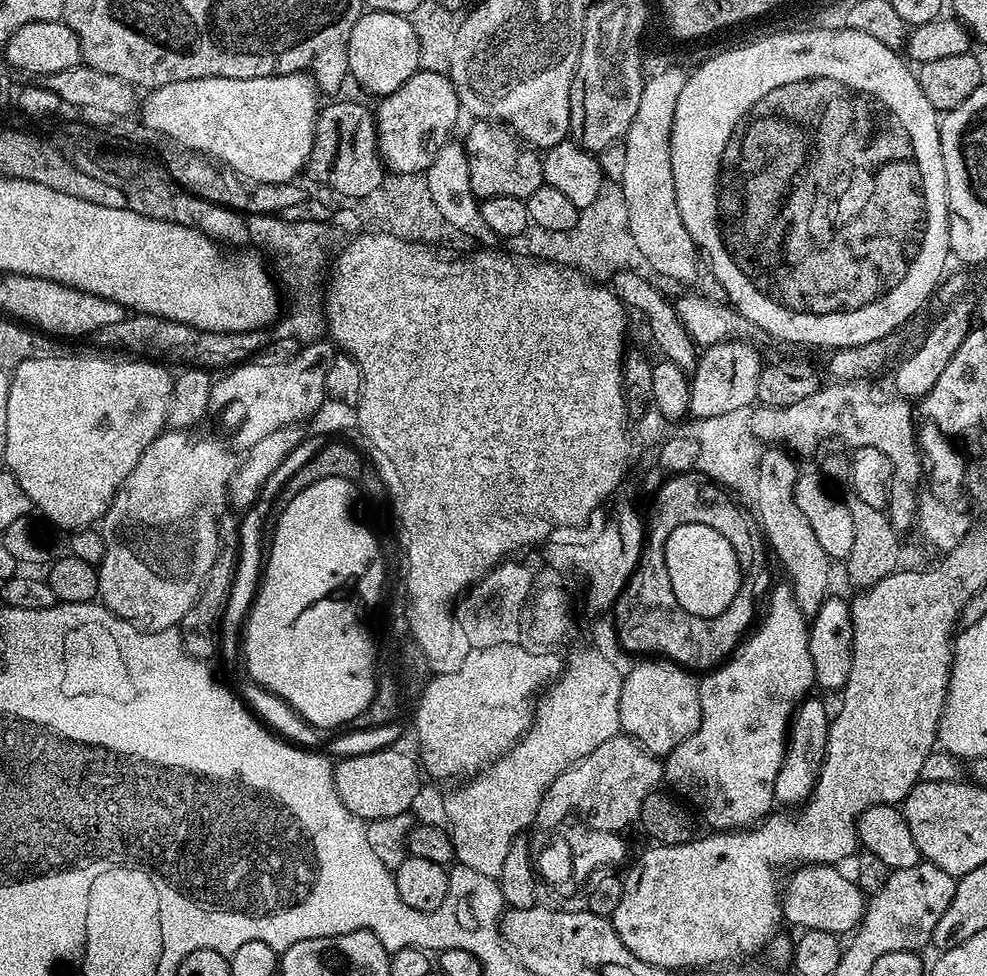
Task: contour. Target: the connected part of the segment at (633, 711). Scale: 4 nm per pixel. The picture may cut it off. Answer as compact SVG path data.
M667 658L640 661L622 676L622 694L618 698L620 732L640 741L653 756L664 758L698 730L700 719L696 717L696 708L700 704L700 686L689 669Z

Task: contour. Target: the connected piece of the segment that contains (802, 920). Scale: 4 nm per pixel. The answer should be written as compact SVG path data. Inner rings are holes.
M806 864L800 867L797 867L795 869L796 872L793 874L792 877L788 880L788 885L783 885L782 888L782 895L780 897L780 911L782 913L783 919L785 921L788 920L790 923L793 924L794 927L796 927L796 930L826 930L827 932L833 932L835 936L843 937L845 935L844 932L848 932L847 934L855 933L856 929L860 926L860 919L864 917L864 910L866 907L866 894L863 890L860 889L859 886L857 886L855 879L851 875L843 876L842 873L840 873L841 869L839 867L830 865L830 864Z

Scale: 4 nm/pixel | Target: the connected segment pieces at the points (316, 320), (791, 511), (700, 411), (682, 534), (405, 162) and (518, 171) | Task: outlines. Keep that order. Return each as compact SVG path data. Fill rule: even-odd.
M309 197L290 206L281 214L268 213L254 215L249 213L245 220L249 243L261 253L266 252L273 275L279 282L281 289L300 300L297 308L283 315L273 325L273 337L282 340L294 340L299 345L312 344L321 339L326 332L326 316L323 309L316 306L314 294L318 290L322 278L322 268L329 263L334 251L339 250L364 230L364 220L355 208L346 208L332 216L331 208L318 198ZM333 250L333 252L332 252ZM329 258L329 260L328 260ZM328 260L328 261L327 261Z
M768 446L763 449L758 468L757 492L754 497L754 516L767 547L768 544L772 547L773 554L780 559L780 564L788 575L785 576L787 583L792 585L794 598L802 614L805 618L811 618L818 614L822 602L830 594L828 579L832 576L833 565L826 550L822 550L810 521L802 515L802 510L798 510L796 483L802 468L801 465L796 465L795 459L797 460L797 457L783 446Z
M729 340L722 343L707 345L697 359L691 378L691 406L689 413L695 418L706 418L727 415L733 410L750 408L757 401L758 380L764 365L759 352L750 344L742 340Z
M682 525L671 531L666 541L666 567L678 606L690 614L714 616L722 614L742 583L742 567L731 542L711 526Z
M416 72L406 78L406 82L402 82L394 94L383 97L377 103L380 105L375 105L376 145L389 173L427 173L436 151L449 143L451 136L448 135L455 130L456 119L462 116L462 109L451 76L440 72Z
M476 120L469 126L468 133L462 137L462 143L470 166L472 193L480 200L495 196L527 200L530 194L534 194L534 190L545 184L543 159L503 124Z

